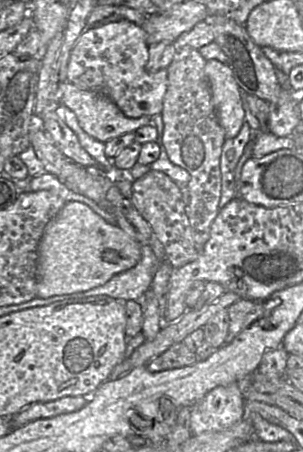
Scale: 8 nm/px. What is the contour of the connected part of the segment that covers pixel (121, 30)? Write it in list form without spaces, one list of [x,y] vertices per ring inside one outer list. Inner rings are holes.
[[[125,18],[97,27],[85,28],[75,42],[67,64],[67,80],[77,87],[101,93],[109,97],[123,114],[129,118],[154,116],[163,109],[167,89],[167,69],[149,73],[145,70],[148,61],[148,45],[143,28]]]

